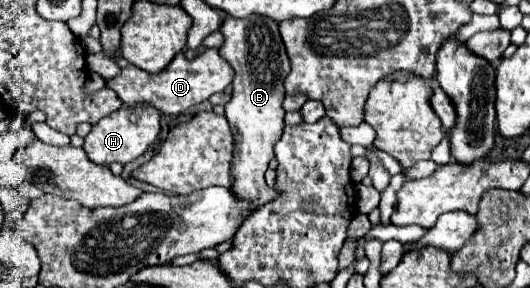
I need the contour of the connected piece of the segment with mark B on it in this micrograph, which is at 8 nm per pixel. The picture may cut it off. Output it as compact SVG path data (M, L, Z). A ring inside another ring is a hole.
M250 16L250 18L228 18L224 20L220 32L224 34L226 42L224 46L218 50L218 54L232 66L234 70L234 92L232 92L232 100L226 104L226 118L230 122L232 134L234 134L234 160L232 160L232 178L234 184L230 186L232 192L238 194L238 198L248 198L248 202L252 202L252 206L262 206L266 204L272 196L274 190L268 190L268 184L264 182L264 172L268 168L268 162L274 158L274 144L280 140L280 134L284 130L284 108L282 108L282 100L284 100L284 78L290 74L290 60L286 56L280 32L278 32L278 24L272 22L270 18L264 16Z

